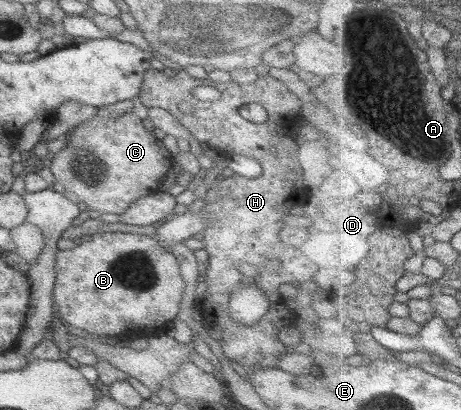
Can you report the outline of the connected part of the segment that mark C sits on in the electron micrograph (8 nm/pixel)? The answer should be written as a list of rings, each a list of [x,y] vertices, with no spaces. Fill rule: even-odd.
[[[98,111],[92,119],[76,125],[65,133],[65,144],[53,154],[49,164],[57,187],[74,198],[86,210],[120,215],[134,201],[159,191],[161,179],[171,170],[173,158],[152,132],[144,129],[141,118],[128,112],[116,119],[108,119]]]

